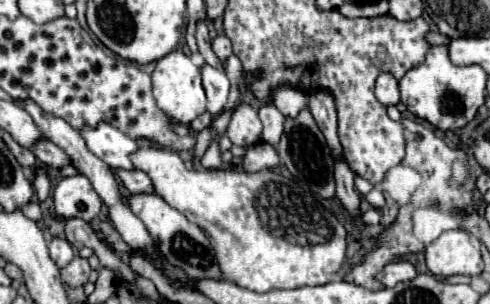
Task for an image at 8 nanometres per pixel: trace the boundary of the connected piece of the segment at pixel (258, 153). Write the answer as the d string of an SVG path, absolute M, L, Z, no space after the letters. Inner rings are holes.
M256 143L256 145L248 147L248 151L244 155L244 161L242 161L242 167L248 173L256 173L256 171L262 171L262 169L276 167L278 163L280 163L278 151L272 145Z

